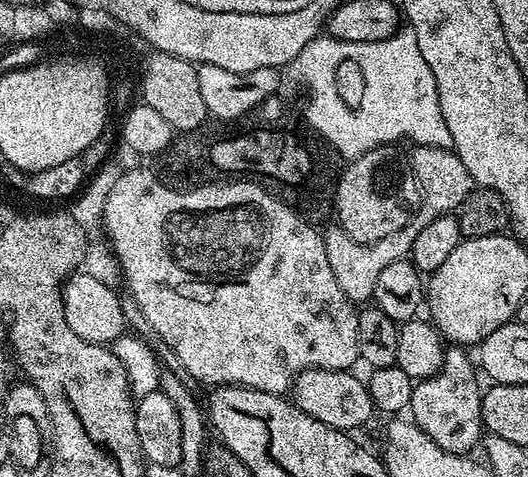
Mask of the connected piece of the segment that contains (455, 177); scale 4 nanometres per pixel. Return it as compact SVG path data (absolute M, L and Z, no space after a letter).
M418 147L415 153L408 157L410 167L413 169L414 177L418 181L421 193L421 205L403 229L394 231L388 235L384 243L367 245L365 247L350 247L347 253L342 253L346 245L351 244L350 237L341 227L327 228L324 233L328 263L332 266L332 273L336 275L336 281L340 283L340 289L348 299L355 303L361 301L369 302L374 295L376 279L380 279L380 271L388 267L388 263L405 261L409 258L412 243L416 243L416 235L428 223L432 223L437 217L453 214L462 206L464 199L475 188L474 176L464 167L464 163L458 158L453 148L436 149L433 147Z

